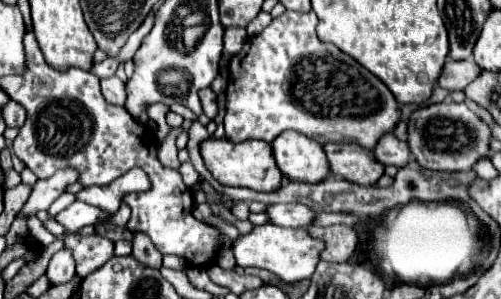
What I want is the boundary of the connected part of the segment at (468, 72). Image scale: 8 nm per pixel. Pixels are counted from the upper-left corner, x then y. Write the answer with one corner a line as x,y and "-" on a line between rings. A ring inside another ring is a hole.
446,59
438,85
446,91
462,91
478,73
480,73
480,67
468,59
464,61

